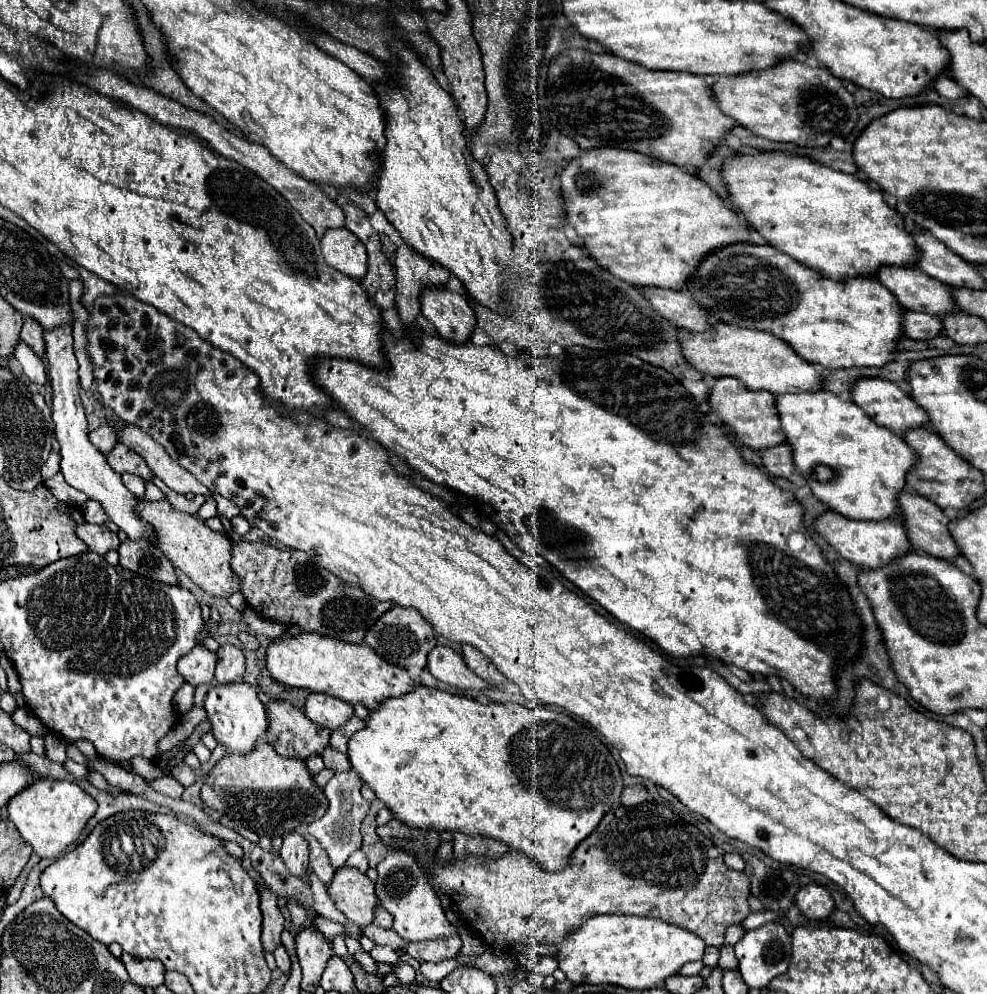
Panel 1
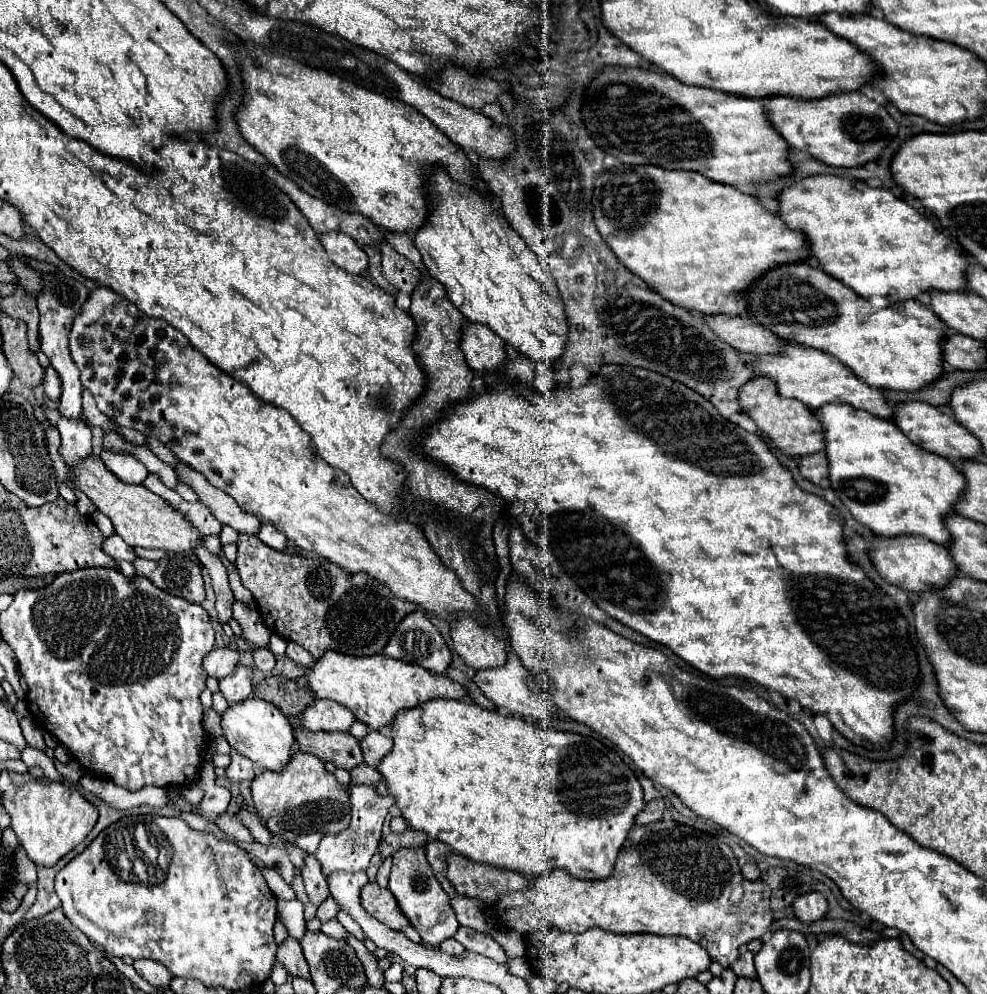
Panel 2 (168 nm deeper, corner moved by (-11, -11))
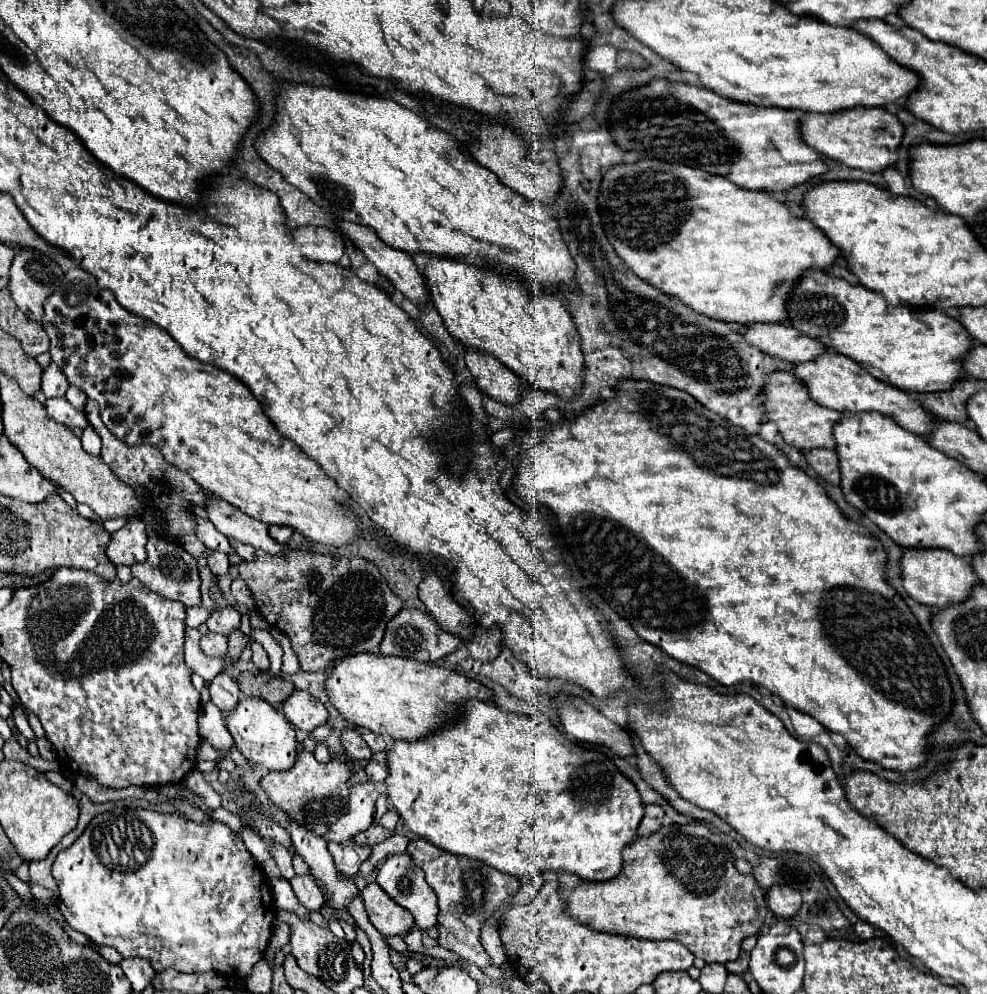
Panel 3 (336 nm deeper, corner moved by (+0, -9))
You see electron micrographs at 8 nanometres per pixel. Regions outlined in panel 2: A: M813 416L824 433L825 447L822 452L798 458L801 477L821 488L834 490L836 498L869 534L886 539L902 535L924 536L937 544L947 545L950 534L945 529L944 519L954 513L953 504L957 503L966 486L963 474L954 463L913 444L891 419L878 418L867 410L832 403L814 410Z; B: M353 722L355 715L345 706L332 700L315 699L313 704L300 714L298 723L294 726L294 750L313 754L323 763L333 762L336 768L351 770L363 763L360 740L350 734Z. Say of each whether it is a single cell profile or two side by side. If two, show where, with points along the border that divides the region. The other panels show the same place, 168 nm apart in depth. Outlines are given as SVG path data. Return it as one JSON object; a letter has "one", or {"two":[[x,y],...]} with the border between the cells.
{"A":{"two":[[824,451],[827,470],[830,488]]},"B":{"two":[[297,723],[311,731],[343,731],[349,733]]}}

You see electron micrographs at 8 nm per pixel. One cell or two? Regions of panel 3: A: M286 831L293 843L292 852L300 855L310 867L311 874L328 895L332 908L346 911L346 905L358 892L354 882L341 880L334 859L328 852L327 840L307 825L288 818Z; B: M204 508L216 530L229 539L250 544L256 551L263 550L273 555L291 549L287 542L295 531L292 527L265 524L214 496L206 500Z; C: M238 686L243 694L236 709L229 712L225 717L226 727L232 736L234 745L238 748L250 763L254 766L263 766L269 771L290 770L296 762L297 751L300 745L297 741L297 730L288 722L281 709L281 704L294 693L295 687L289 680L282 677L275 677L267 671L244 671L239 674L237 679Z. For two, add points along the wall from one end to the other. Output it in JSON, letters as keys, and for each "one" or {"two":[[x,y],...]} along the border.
{"A":"one","B":{"two":[[269,525],[268,533],[274,539],[286,543]]},"C":{"two":[[243,697],[260,697],[279,710]]}}

